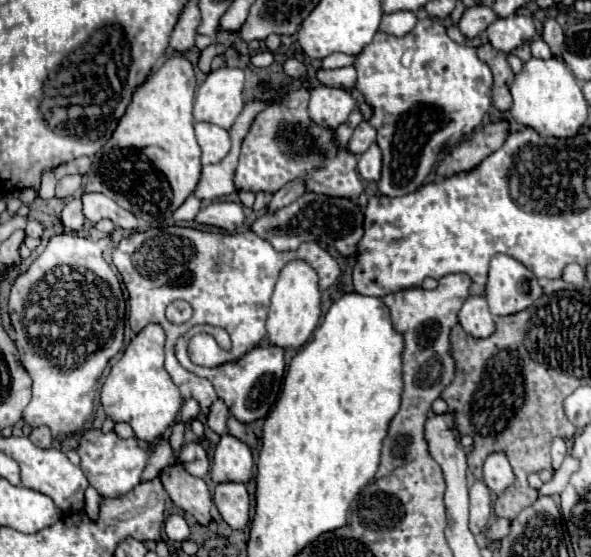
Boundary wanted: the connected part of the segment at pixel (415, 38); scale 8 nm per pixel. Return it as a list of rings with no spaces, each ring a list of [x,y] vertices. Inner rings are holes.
[[[422,18],[418,20],[418,24],[414,26],[412,32],[408,32],[406,36],[392,36],[392,34],[386,34],[386,32],[378,32],[372,46],[366,46],[362,54],[358,54],[358,58],[354,60],[354,68],[358,72],[358,82],[356,82],[356,88],[366,96],[366,102],[374,108],[374,116],[370,118],[372,126],[378,130],[378,146],[382,148],[382,156],[384,156],[384,168],[382,168],[382,178],[378,180],[378,190],[380,194],[384,196],[406,196],[414,190],[418,190],[424,182],[424,178],[430,174],[436,158],[438,158],[438,152],[446,146],[454,146],[464,134],[470,134],[484,118],[484,114],[488,112],[490,108],[490,98],[488,98],[488,92],[492,88],[492,72],[490,68],[478,60],[476,56],[476,48],[468,48],[468,46],[460,46],[456,44],[448,34],[446,34],[446,26],[438,20],[438,18]]]

